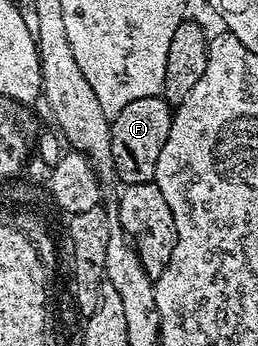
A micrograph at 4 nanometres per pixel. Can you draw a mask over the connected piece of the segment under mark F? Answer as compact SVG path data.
M161 95L148 98L136 98L136 102L128 102L120 114L110 121L110 149L114 159L114 174L123 185L149 184L156 174L156 162L160 162L160 150L164 150L164 142L168 142L168 130L172 130L174 114L170 103Z

